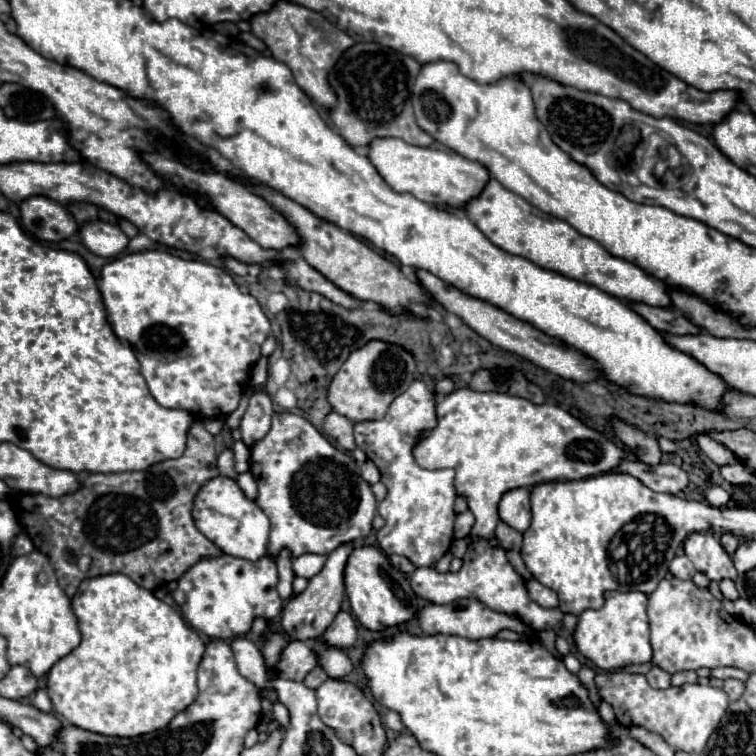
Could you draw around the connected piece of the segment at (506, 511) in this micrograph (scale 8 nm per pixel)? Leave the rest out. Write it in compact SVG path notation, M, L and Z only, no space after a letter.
M524 487L510 489L502 495L498 503L500 519L506 521L510 527L518 529L520 533L530 527L530 491Z

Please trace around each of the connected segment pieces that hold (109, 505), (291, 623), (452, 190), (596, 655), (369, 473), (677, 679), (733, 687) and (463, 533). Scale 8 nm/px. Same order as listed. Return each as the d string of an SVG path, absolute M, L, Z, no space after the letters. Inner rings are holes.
M194 421L186 433L186 451L178 459L166 459L154 463L146 471L128 473L84 473L84 483L76 493L62 495L58 499L42 493L10 493L6 501L14 509L20 525L26 529L34 547L50 559L56 571L58 585L68 597L72 597L86 577L98 577L106 573L124 573L140 587L154 591L170 581L180 579L192 565L206 557L218 557L222 551L206 539L194 523L192 505L202 485L218 477L214 437L204 429L202 421ZM90 557L88 571L78 569L78 559Z
M340 545L338 549L334 549L328 555L322 571L308 581L308 587L300 595L290 597L290 601L286 603L286 607L282 611L282 627L290 639L300 639L300 641L316 639L326 631L330 621L334 621L334 617L342 605L342 599L344 599L342 569L346 567L346 557L348 557L350 549L352 549L350 545Z
M374 137L368 143L368 159L388 187L392 187L396 193L412 193L416 199L434 205L462 207L484 189L490 177L486 167L480 163L468 161L450 151L416 147L396 137Z
M606 591L606 605L602 609L588 609L578 617L574 641L578 651L588 657L598 669L614 671L632 663L648 663L652 659L650 627L646 617L648 595L638 591Z
M366 461L362 467L362 477L368 481L368 483L378 483L380 481L380 473L378 473L378 467L372 463L372 461Z
M678 671L672 675L672 685L686 685L686 683L696 683L696 671Z
M726 679L722 689L726 691L726 695L728 695L730 701L736 701L744 693L744 683L742 681L734 681L734 679Z
M468 509L468 511L460 513L458 519L456 519L456 525L454 525L454 537L456 537L456 539L468 537L472 525L474 525L474 515L472 515L472 511Z

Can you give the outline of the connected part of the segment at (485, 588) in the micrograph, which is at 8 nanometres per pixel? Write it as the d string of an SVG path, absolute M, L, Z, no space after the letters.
M498 539L472 541L468 545L468 551L462 561L464 561L464 565L456 573L450 573L450 571L440 573L432 567L418 567L410 577L410 585L412 585L414 593L424 597L430 603L440 603L440 605L446 605L446 603L452 603L456 599L464 599L464 597L478 599L482 605L486 605L492 611L500 611L500 613L518 617L526 627L530 627L534 631L554 629L562 621L564 613L560 609L548 611L548 609L542 609L540 605L536 605L534 601L530 601L524 579L508 563L506 551L502 549L502 545L498 545Z

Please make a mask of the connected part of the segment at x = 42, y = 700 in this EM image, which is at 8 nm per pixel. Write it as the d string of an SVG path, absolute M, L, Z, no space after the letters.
M38 689L38 691L34 693L34 697L32 697L32 705L34 705L36 709L40 709L42 713L54 713L46 689Z

